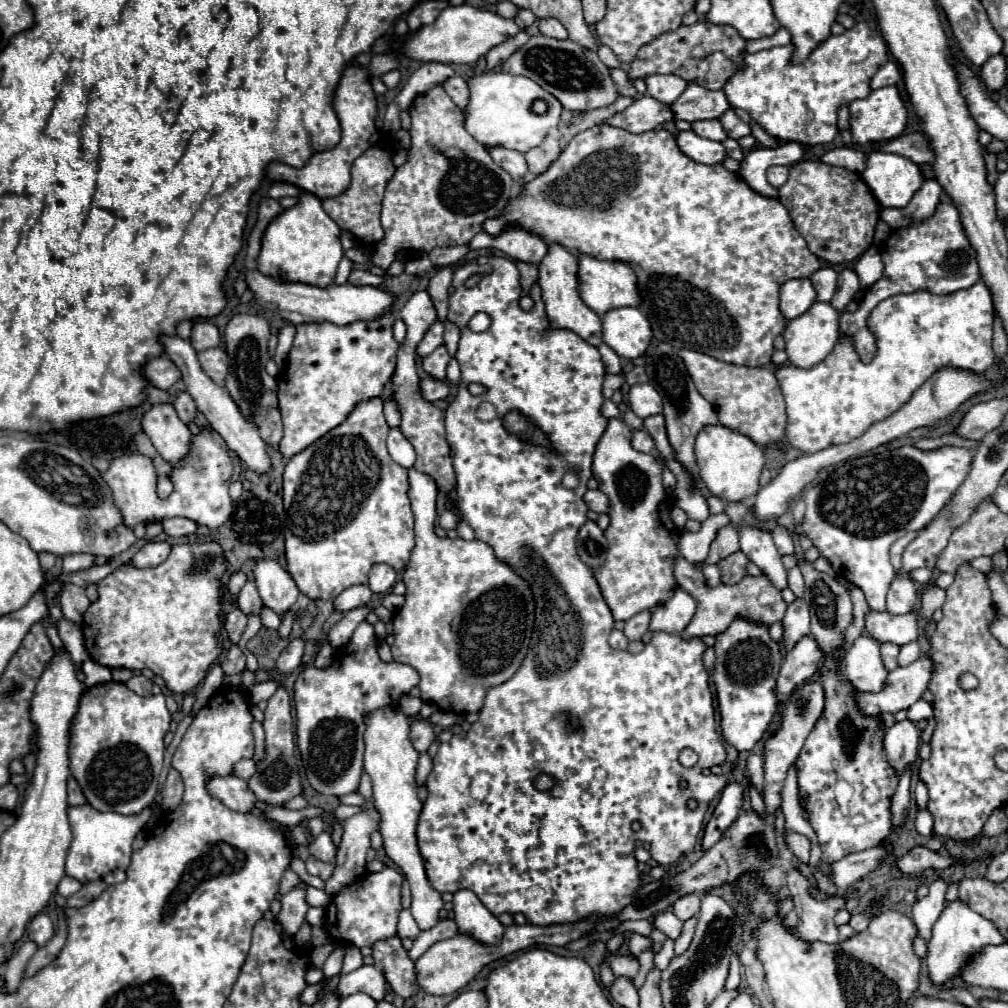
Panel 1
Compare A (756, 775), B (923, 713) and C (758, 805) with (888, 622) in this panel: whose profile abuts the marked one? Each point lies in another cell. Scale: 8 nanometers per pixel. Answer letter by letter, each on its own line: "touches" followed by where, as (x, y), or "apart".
A: apart
B: apart
C: apart

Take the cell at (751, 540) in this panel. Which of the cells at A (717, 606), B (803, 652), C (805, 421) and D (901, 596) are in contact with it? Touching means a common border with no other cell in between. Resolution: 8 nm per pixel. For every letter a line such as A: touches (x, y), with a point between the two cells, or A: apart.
A: touches (772, 582)
B: apart
C: apart
D: apart

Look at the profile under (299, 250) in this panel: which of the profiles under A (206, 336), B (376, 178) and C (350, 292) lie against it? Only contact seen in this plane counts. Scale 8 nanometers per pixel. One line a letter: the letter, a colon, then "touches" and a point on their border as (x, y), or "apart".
A: apart
B: touches (330, 216)
C: touches (292, 282)

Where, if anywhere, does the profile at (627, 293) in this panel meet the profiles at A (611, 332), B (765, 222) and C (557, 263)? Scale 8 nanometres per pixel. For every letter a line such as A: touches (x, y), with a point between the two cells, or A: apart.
A: touches (621, 307)
B: touches (624, 263)
C: touches (579, 290)

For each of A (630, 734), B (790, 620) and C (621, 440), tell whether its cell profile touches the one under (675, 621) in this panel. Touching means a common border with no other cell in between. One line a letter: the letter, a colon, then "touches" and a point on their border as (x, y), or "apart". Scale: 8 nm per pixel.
A: touches (666, 633)
B: apart
C: touches (670, 596)

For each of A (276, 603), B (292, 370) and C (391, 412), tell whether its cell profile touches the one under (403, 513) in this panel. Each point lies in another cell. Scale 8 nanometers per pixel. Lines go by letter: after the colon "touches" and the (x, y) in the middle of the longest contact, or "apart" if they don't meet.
A: touches (292, 579)
B: touches (333, 427)
C: touches (385, 417)

